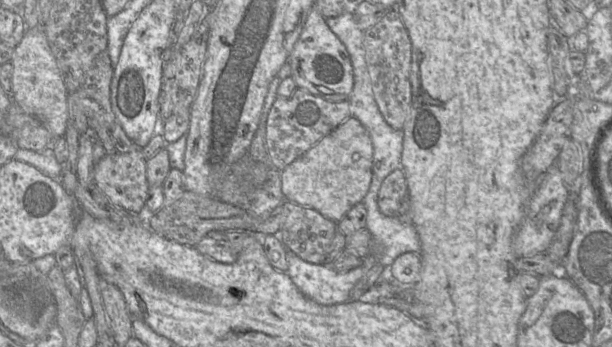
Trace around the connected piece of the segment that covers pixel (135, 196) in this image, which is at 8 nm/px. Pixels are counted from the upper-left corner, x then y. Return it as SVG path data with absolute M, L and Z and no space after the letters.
M138 147L127 153L105 154L94 165L93 183L112 204L131 213L139 214L143 209L146 209L150 188L147 181L147 159Z

